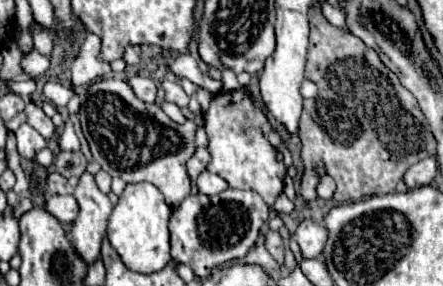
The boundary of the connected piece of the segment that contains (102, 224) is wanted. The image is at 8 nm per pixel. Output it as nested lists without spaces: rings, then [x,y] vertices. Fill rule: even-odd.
[[[88,171],[80,177],[80,183],[74,189],[74,197],[80,205],[80,215],[76,217],[70,231],[72,243],[78,255],[82,255],[86,263],[92,263],[100,257],[100,243],[108,227],[112,203],[108,195],[98,189],[94,175]]]

